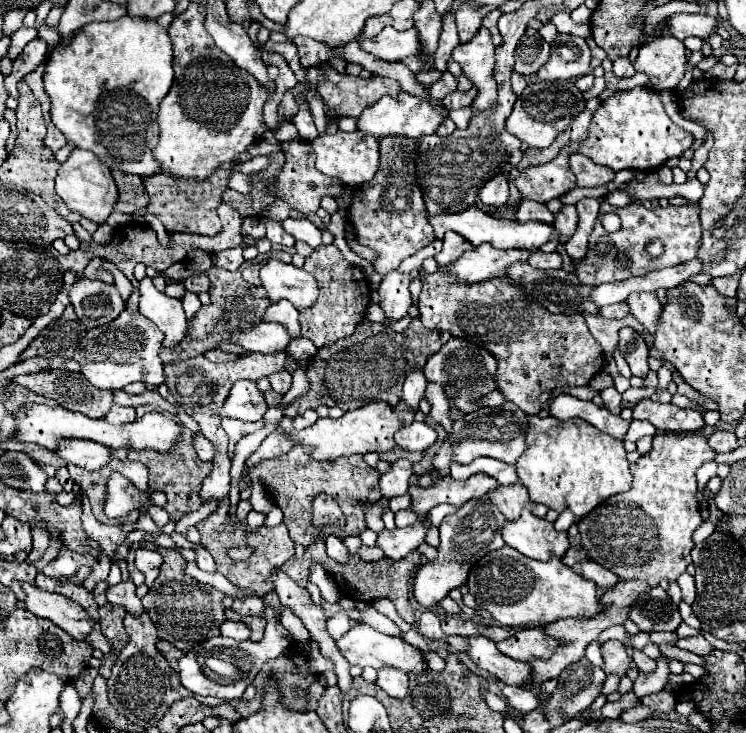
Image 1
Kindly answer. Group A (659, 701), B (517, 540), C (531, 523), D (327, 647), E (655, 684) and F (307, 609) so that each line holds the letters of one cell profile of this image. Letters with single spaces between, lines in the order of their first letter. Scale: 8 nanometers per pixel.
A
B C
D F
E

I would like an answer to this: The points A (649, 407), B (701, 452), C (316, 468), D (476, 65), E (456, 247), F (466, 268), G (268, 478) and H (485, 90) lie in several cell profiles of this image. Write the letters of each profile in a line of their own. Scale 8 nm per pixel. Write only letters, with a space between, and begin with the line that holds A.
A
B
C G
D H
E
F

